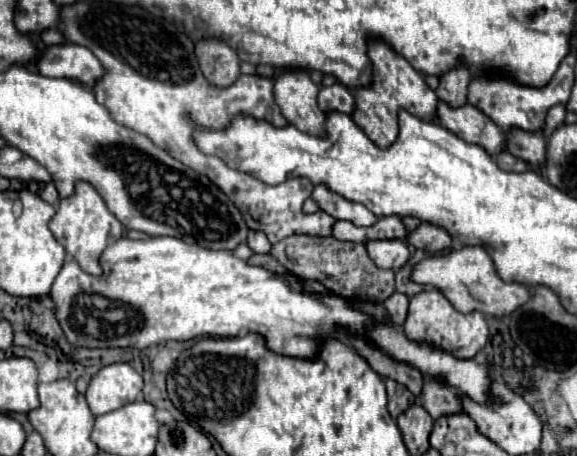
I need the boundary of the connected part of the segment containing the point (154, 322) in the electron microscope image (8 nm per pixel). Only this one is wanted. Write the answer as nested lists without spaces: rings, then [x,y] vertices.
[[[156,236],[148,240],[130,240],[122,238],[106,252],[102,252],[102,276],[94,278],[86,274],[74,258],[68,258],[56,276],[50,298],[54,300],[54,314],[64,330],[66,340],[72,346],[84,348],[148,348],[160,344],[162,340],[190,340],[196,336],[238,336],[242,330],[250,330],[262,334],[270,350],[280,352],[284,356],[296,358],[314,358],[324,336],[330,334],[332,326],[346,326],[352,334],[368,334],[370,340],[380,346],[394,360],[402,360],[414,364],[424,376],[442,376],[452,388],[460,394],[470,396],[476,402],[486,402],[490,398],[490,368],[486,362],[476,364],[474,360],[458,360],[440,348],[432,348],[428,344],[410,342],[404,332],[390,322],[376,324],[368,314],[362,314],[350,306],[348,300],[340,296],[318,296],[306,294],[296,276],[278,276],[260,266],[250,266],[244,260],[232,256],[226,250],[208,250],[198,248],[196,244],[186,244],[184,240],[172,236]]]

